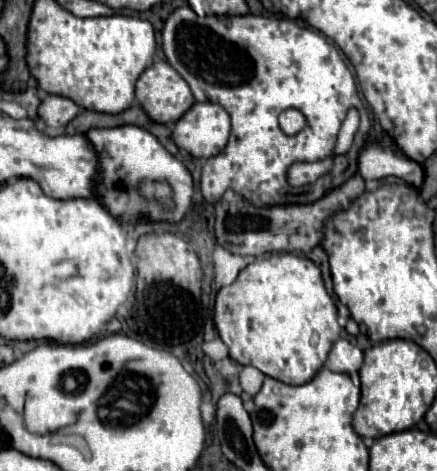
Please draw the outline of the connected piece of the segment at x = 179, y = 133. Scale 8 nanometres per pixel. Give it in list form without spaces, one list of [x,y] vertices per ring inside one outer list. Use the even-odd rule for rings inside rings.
[[[194,103],[174,125],[174,143],[192,157],[208,159],[218,155],[230,135],[230,117],[216,103]]]

